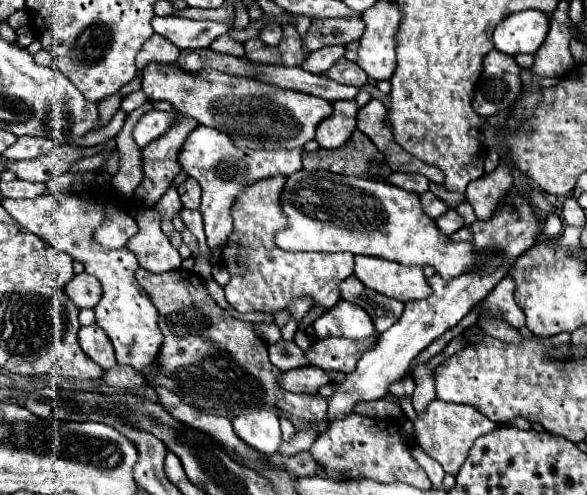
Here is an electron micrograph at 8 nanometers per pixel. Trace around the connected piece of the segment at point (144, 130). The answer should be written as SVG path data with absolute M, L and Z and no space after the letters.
M151 110L151 112L143 114L141 120L137 122L135 130L133 130L133 138L135 138L137 146L145 148L149 142L153 142L159 136L163 136L177 122L177 118L179 118L177 112Z

